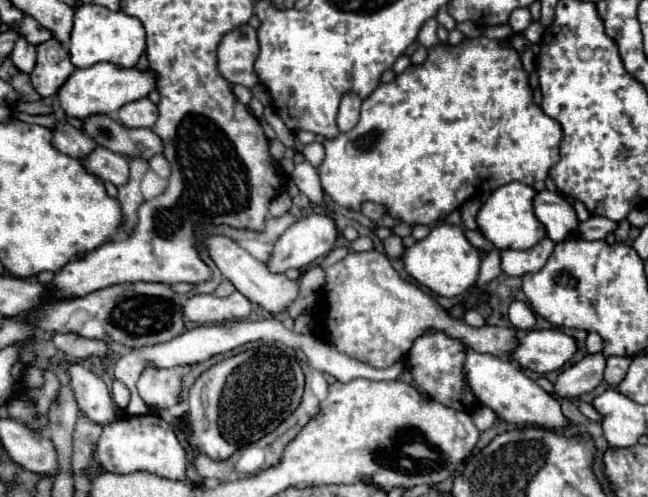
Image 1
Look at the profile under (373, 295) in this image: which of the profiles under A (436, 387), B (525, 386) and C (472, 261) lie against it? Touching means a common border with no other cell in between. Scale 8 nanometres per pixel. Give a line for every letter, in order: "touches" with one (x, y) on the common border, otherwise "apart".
A: touches (435, 331)
B: touches (486, 352)
C: touches (422, 287)

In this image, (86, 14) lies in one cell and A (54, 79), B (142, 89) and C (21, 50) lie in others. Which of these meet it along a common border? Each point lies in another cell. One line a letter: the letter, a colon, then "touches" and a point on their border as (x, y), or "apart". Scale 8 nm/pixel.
A: touches (70, 58)
B: touches (107, 62)
C: apart

